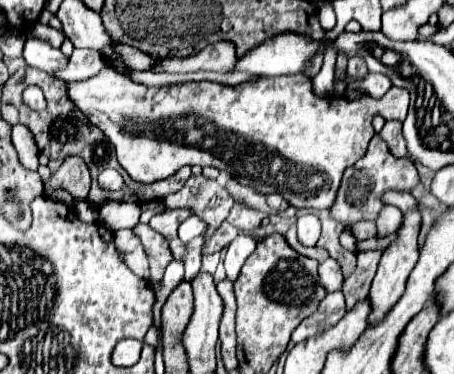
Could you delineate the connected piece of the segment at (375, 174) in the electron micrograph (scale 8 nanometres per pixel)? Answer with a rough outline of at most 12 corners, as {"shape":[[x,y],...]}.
{"shape":[[376,134],[344,172],[334,220],[374,220],[386,190],[418,184],[412,160]]}

